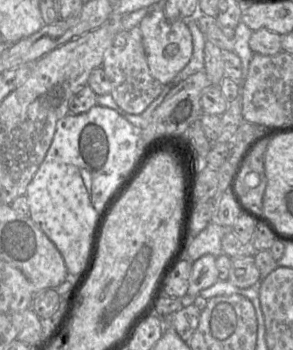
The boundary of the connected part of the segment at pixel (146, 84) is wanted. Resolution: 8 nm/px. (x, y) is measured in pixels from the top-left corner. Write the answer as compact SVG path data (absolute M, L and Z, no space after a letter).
M135 26L129 31L124 48L112 46L107 50L102 68L110 80L113 99L120 108L129 114L143 113L163 90L163 85L150 72L139 26Z

